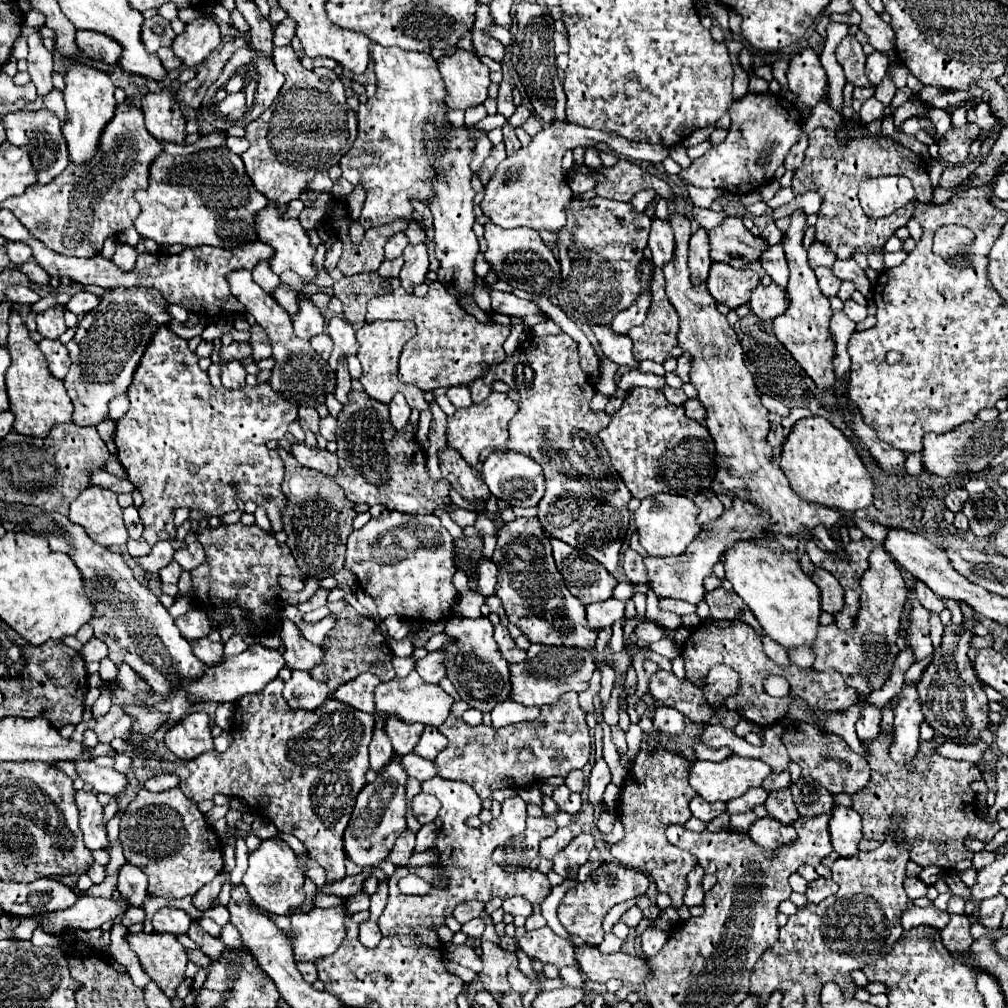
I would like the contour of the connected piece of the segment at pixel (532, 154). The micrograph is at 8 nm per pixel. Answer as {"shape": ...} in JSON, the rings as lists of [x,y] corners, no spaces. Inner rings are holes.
{"shape":[[[573,124],[545,126],[537,136],[531,138],[529,146],[523,146],[519,152],[499,162],[499,166],[495,168],[495,172],[491,174],[485,186],[485,198],[481,202],[483,214],[503,228],[529,226],[529,228],[547,230],[553,234],[563,230],[567,222],[565,206],[571,200],[571,188],[567,184],[567,176],[563,174],[561,158],[567,152],[567,146],[571,148],[591,146],[593,134],[601,134],[601,142],[615,148],[613,136],[593,130],[593,128],[583,128],[583,126],[573,126]],[[549,174],[553,174],[559,180],[541,180],[541,176],[549,176]]]}

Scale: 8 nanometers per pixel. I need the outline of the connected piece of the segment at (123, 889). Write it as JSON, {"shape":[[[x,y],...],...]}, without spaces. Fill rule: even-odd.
{"shape":[[[125,864],[119,870],[117,890],[121,892],[121,898],[129,902],[131,908],[141,908],[143,900],[147,898],[147,876],[143,874],[143,870]]]}

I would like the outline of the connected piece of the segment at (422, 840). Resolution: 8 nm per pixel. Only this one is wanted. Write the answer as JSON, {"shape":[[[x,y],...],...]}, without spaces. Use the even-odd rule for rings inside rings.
{"shape":[[[434,823],[423,825],[416,834],[416,846],[413,854],[425,852],[430,849],[438,836],[439,829]]]}

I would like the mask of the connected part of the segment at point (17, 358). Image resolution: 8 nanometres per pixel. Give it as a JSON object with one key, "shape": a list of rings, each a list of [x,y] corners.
{"shape":[[[15,310],[11,312],[9,326],[11,326],[11,332],[9,332],[11,366],[5,372],[5,382],[7,382],[11,412],[15,416],[13,430],[25,436],[43,438],[55,424],[71,422],[71,400],[67,396],[63,382],[51,376],[47,368],[47,360],[43,358],[43,352],[39,350],[37,342],[29,338],[29,330],[25,328],[21,316]]]}

